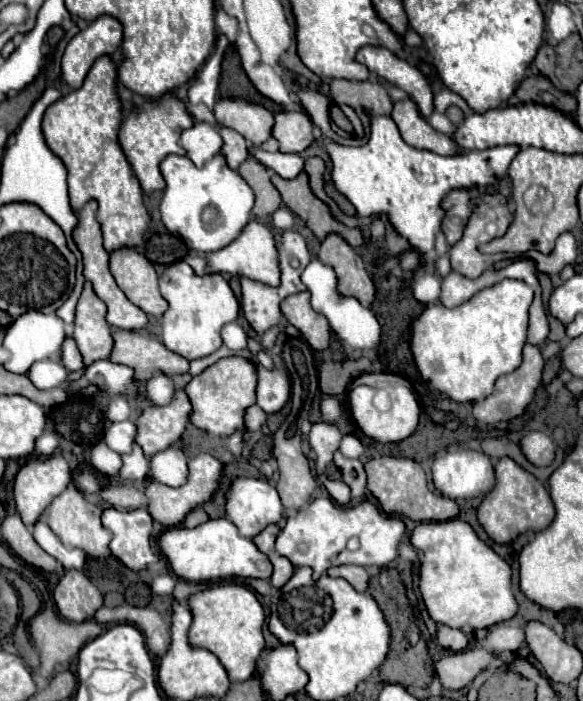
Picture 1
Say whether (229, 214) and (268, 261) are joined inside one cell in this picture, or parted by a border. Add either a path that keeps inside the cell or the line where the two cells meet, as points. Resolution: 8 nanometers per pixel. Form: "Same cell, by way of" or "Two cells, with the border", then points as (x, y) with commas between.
Two cells, with the border (206, 256), (209, 253), (225, 249), (226, 246), (234, 242), (242, 233), (242, 230), (245, 230), (248, 222), (251, 222), (252, 218)

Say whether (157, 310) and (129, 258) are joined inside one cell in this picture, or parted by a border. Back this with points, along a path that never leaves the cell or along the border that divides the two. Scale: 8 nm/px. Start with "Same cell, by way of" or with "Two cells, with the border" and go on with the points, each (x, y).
Same cell, by way of (143, 285)

